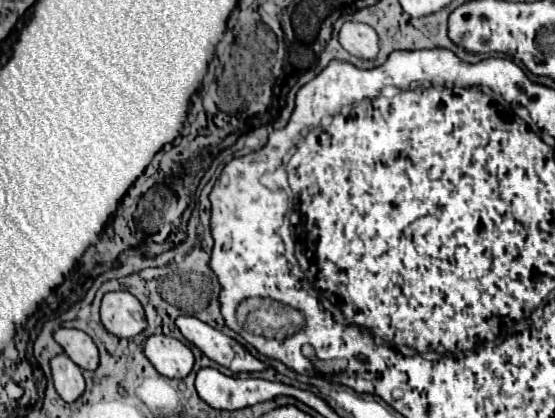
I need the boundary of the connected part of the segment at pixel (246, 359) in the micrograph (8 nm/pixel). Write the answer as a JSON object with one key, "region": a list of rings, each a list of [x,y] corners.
{"region":[[[182,314],[176,318],[176,326],[188,342],[192,342],[196,348],[202,350],[202,354],[206,354],[220,366],[228,368],[230,372],[238,374],[238,372],[264,370],[264,364],[258,358],[254,358],[240,342],[208,326],[206,322]]]}

